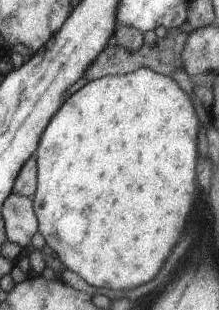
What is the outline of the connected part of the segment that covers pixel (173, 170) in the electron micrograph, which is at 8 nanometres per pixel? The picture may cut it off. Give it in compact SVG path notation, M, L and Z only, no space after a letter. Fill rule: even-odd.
M150 68L137 70L122 75L107 75L86 83L78 89L57 111L45 129L37 153L37 191L34 196L34 209L37 210L38 221L41 221L40 233L56 253L58 259L74 273L78 273L86 283L108 289L134 289L142 283L148 283L162 269L166 257L170 255L174 243L178 241L186 219L196 201L196 159L198 159L198 117L194 111L194 103L186 91L180 89L172 76L158 75Z

